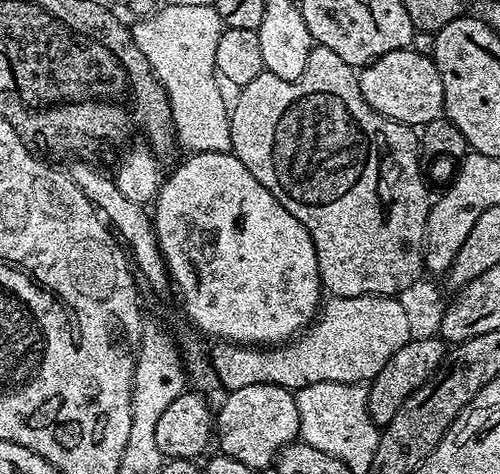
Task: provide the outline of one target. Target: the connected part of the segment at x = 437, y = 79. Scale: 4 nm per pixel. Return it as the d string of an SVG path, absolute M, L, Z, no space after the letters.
M411 47L399 48L390 54L382 54L371 64L359 69L362 98L378 114L399 124L419 126L444 116L444 91L442 78L432 56L423 56Z

